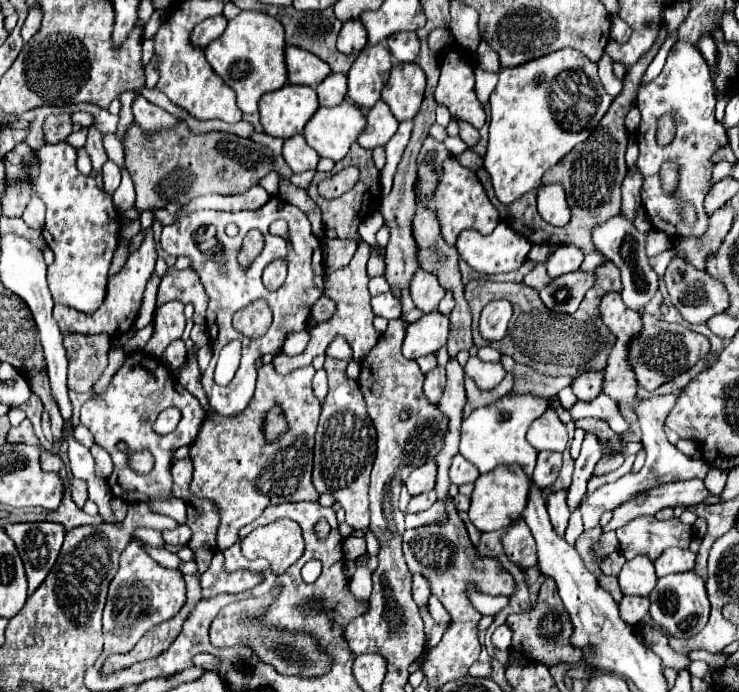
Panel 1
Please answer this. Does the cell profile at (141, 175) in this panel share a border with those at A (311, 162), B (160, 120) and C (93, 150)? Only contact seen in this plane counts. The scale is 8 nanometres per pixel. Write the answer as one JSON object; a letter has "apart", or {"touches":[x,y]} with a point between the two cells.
{"A":{"touches":[287,164]},"B":{"touches":[154,134]},"C":"apart"}

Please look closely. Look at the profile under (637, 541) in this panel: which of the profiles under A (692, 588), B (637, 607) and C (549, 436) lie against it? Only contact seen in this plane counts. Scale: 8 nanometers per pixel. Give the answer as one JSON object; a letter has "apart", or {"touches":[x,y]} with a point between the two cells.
{"A":"apart","B":"apart","C":"apart"}

